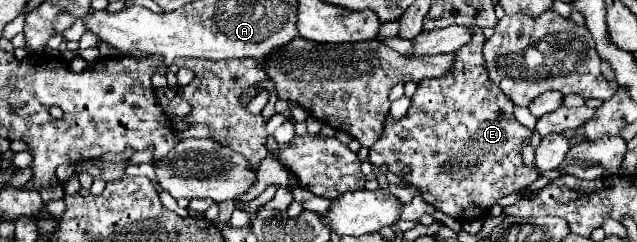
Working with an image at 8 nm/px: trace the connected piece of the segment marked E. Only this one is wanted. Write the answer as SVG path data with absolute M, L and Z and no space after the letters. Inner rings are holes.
M471 27L473 37L469 45L457 49L453 59L453 69L445 77L431 77L417 85L417 91L411 99L411 107L401 121L387 117L383 137L369 149L369 161L373 165L387 165L387 169L403 179L409 179L421 192L421 197L445 215L471 219L486 215L489 208L505 195L519 193L539 179L539 171L523 165L521 147L529 143L531 131L523 127L511 113L513 103L493 81L489 81L485 61L483 61L483 29ZM403 165L409 165L411 171L403 175Z

